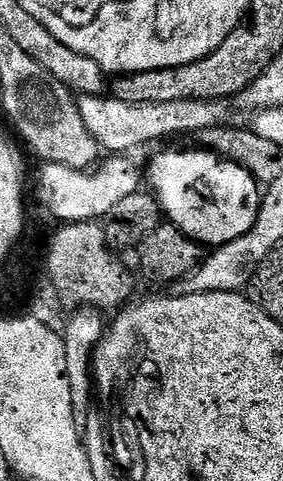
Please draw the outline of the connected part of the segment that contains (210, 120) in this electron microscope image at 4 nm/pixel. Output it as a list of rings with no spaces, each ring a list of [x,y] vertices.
[[[107,98],[102,104],[102,122],[88,121],[87,129],[94,142],[108,154],[132,154],[135,148],[151,140],[164,140],[167,136],[186,136],[198,130],[210,130],[225,123],[223,107],[215,100],[187,100],[186,102],[146,102],[131,104]]]

